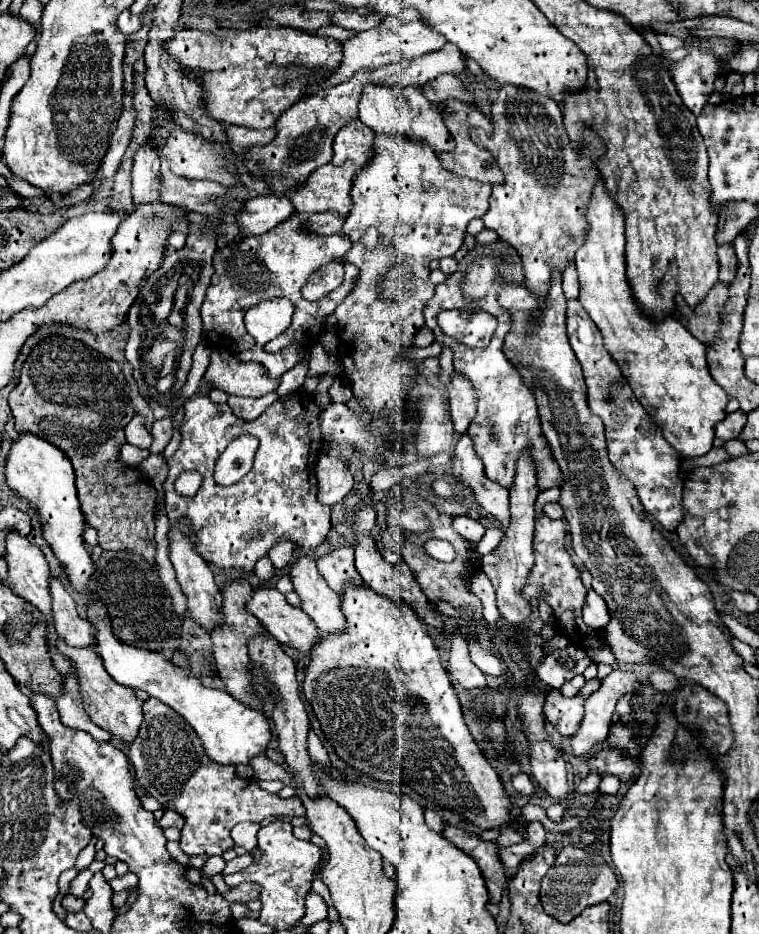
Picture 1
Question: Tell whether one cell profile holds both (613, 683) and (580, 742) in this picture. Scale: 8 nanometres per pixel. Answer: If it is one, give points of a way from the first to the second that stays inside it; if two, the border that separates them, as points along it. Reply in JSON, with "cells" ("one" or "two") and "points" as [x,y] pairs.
{"cells":"one","points":[[600,715]]}

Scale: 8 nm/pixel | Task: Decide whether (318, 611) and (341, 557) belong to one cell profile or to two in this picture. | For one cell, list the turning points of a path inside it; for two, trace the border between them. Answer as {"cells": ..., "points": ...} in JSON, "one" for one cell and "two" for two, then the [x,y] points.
{"cells":"two","points":[[316,560],[316,566],[321,577],[325,579],[326,584],[335,593],[340,594]]}

